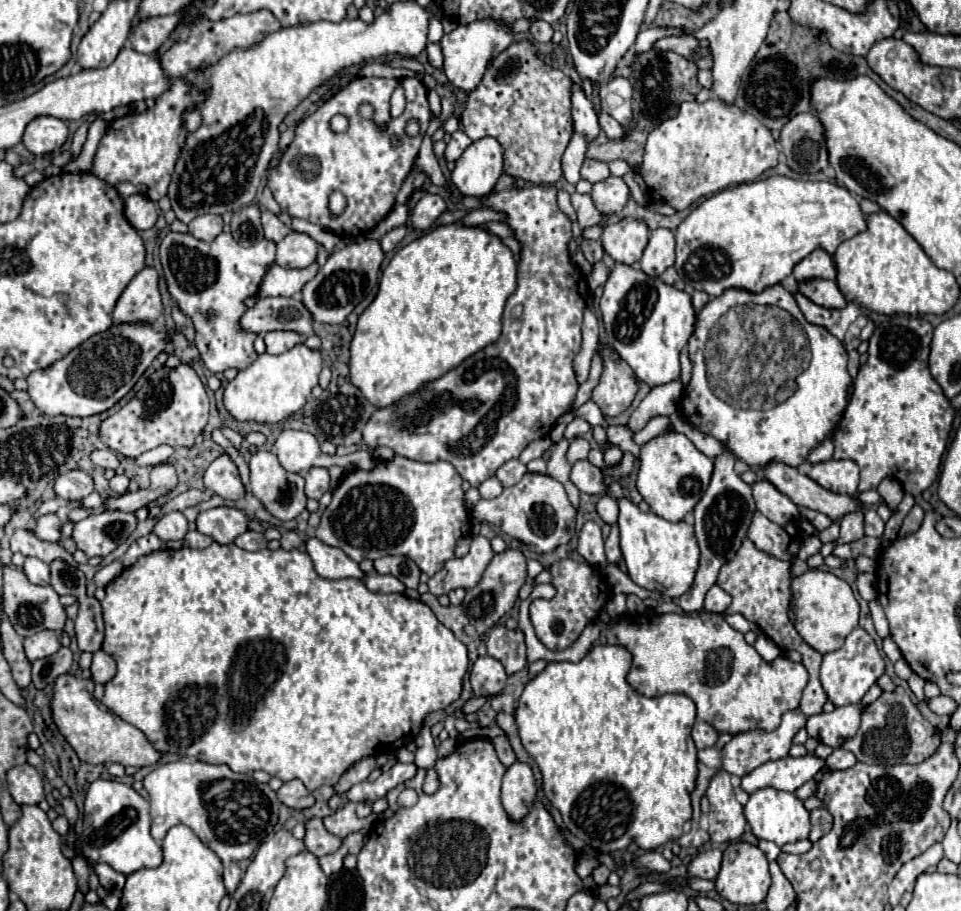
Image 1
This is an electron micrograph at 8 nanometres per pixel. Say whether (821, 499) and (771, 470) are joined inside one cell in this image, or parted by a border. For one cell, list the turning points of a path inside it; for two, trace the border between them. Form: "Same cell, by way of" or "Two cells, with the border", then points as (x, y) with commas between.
Same cell, by way of (794, 496)

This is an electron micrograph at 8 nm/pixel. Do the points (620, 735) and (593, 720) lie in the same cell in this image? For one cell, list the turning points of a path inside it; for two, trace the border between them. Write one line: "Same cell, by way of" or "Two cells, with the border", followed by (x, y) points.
Same cell, by way of (607, 724), (597, 726)

